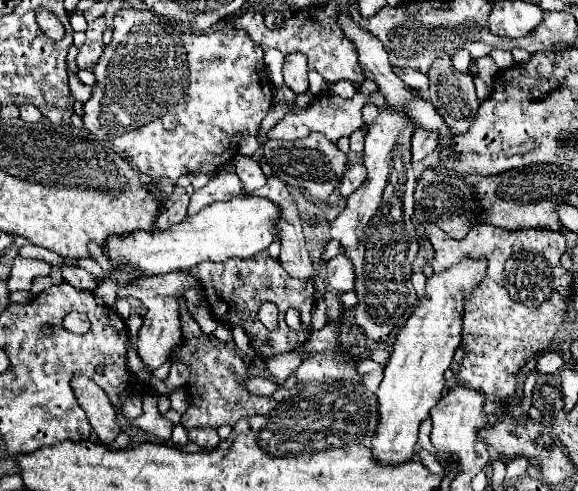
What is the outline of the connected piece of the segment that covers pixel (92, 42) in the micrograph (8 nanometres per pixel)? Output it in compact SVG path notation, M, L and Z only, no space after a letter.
M104 18L94 20L92 24L88 24L86 30L86 44L80 48L80 54L76 56L76 64L78 68L84 68L88 64L96 64L100 54L102 54L102 32L106 28Z

